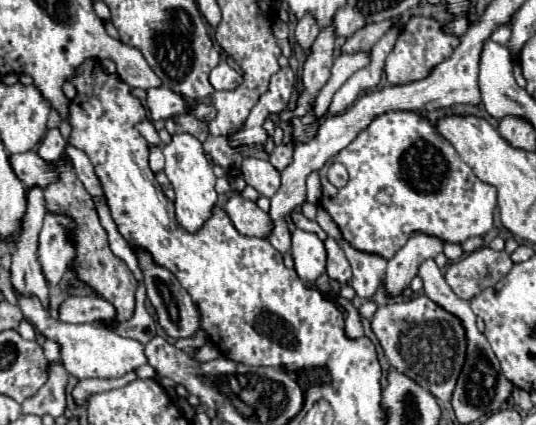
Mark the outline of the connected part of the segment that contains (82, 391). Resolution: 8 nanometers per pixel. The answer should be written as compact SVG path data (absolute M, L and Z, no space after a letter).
M129 372L129 374L121 376L121 378L91 378L91 380L79 380L79 384L73 390L73 398L75 398L77 404L81 404L91 394L107 392L107 390L113 390L113 388L123 388L129 382L133 382L135 378L137 378L137 374L135 372Z

